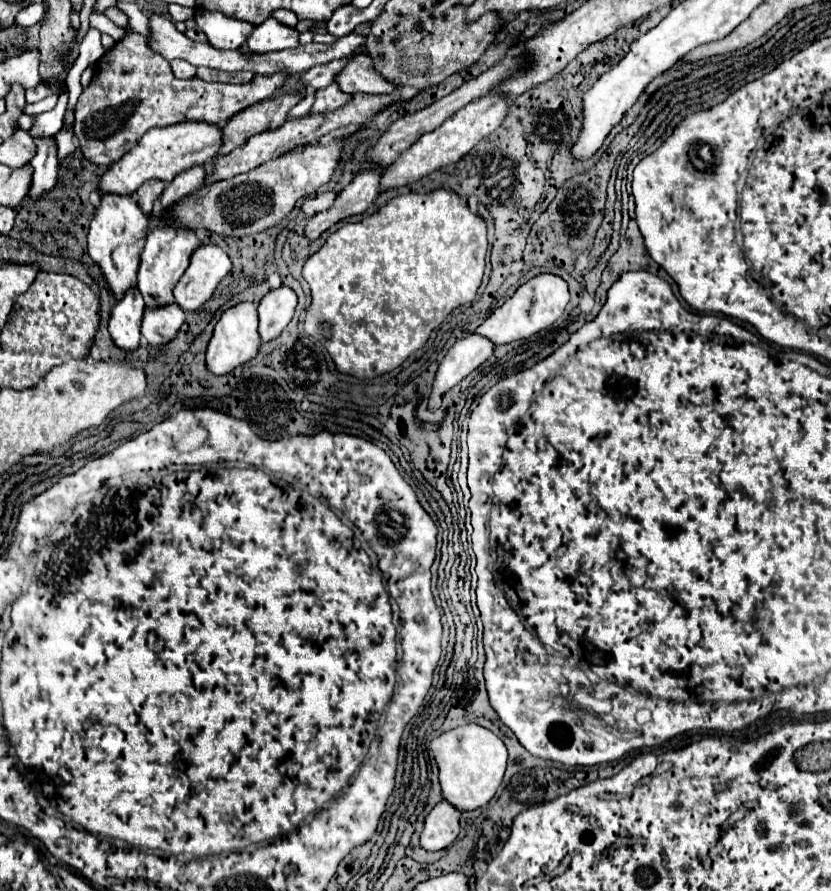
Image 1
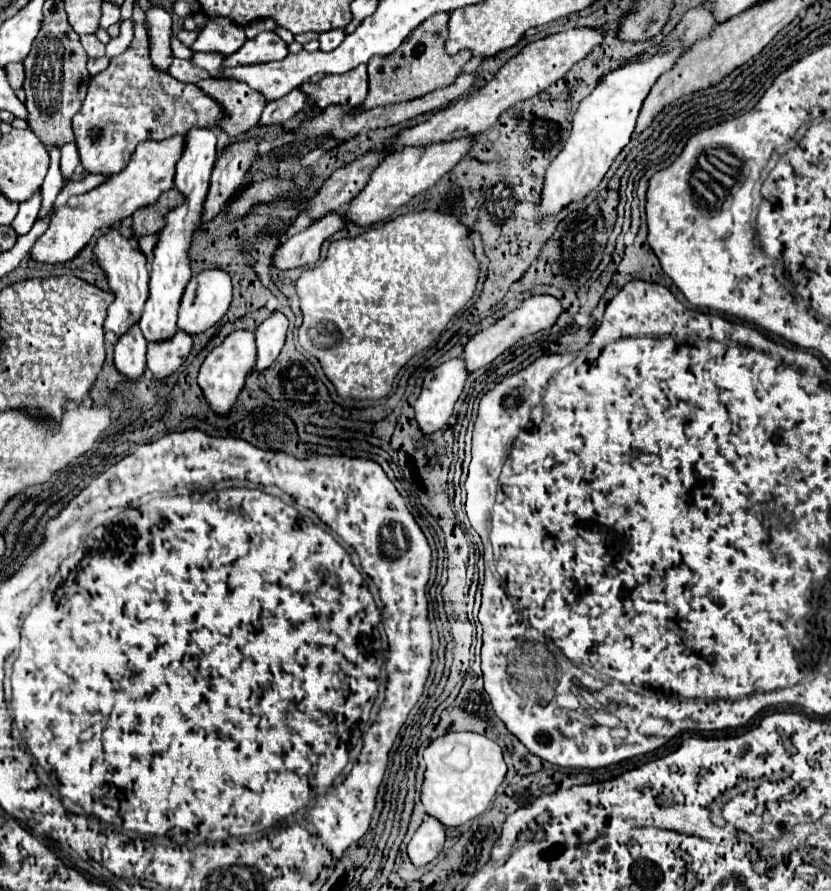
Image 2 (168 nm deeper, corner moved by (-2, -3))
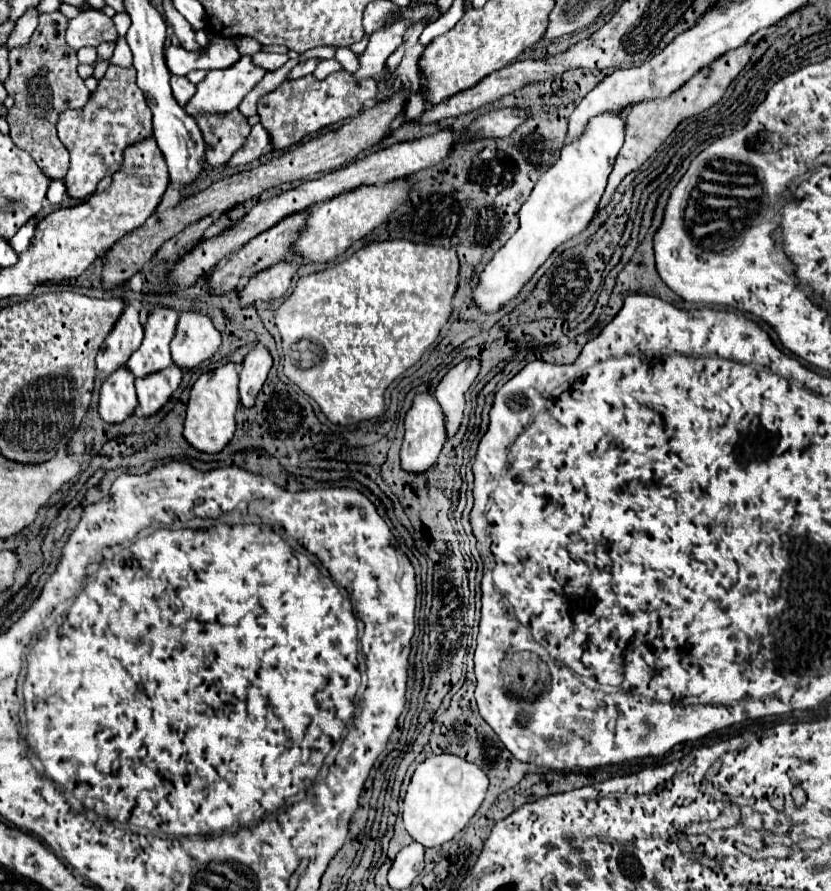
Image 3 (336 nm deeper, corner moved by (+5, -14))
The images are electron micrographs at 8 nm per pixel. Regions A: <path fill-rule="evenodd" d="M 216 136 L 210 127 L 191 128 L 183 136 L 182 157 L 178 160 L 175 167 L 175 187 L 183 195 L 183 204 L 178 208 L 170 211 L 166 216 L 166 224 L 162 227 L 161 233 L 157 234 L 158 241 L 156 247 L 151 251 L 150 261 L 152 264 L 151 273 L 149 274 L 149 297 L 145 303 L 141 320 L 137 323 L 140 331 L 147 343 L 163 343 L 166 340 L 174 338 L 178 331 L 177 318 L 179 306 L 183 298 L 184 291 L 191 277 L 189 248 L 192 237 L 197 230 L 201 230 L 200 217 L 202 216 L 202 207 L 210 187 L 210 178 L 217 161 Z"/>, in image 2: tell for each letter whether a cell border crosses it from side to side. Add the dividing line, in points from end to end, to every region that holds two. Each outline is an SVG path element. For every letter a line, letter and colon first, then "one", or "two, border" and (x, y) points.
A: one

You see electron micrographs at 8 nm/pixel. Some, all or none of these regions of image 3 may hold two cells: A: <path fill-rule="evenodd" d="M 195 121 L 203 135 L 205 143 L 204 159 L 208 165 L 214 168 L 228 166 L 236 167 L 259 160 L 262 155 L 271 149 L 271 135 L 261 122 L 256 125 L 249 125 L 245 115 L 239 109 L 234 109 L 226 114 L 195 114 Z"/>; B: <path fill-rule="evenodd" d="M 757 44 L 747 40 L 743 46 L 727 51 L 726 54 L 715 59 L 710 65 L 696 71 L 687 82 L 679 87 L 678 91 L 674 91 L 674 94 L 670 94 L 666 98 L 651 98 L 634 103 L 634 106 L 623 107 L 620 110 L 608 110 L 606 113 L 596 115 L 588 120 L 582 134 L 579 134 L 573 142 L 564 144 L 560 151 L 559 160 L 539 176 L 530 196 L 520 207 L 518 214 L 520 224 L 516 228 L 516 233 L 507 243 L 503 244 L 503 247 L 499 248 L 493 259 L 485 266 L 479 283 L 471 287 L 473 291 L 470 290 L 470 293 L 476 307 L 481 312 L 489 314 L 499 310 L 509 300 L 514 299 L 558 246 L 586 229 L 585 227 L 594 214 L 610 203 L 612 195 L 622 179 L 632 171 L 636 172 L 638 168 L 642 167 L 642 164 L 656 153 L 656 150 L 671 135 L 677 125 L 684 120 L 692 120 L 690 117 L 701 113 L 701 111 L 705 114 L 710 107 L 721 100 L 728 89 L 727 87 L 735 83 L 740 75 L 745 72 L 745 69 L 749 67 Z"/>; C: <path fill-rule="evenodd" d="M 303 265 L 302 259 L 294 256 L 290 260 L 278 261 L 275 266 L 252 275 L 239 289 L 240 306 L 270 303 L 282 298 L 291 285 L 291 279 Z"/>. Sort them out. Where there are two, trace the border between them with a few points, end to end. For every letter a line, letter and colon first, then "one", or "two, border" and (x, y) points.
A: two, border (252, 127), (243, 144), (228, 159), (228, 163)
B: two, border (629, 107), (625, 118), (623, 142), (607, 175), (606, 185), (598, 202), (599, 208)
C: one

